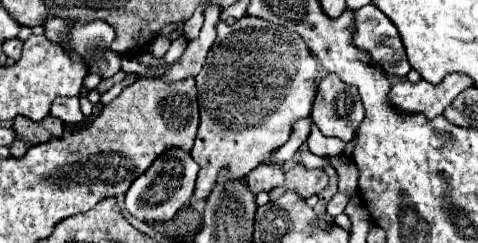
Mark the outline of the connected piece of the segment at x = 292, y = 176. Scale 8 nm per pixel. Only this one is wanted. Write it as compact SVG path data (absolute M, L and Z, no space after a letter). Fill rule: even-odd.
M298 164L286 172L284 184L270 192L270 200L278 200L288 190L296 192L300 198L310 198L310 196L318 194L320 190L324 190L326 184L328 184L328 176L322 170L318 170L318 168L316 170L304 170Z

